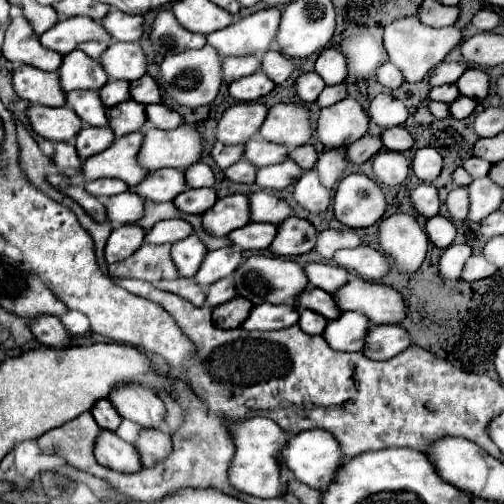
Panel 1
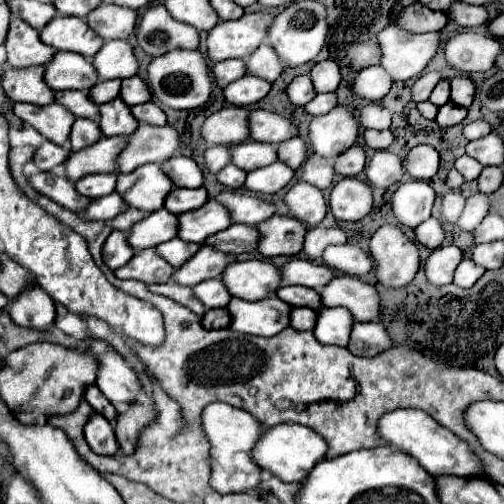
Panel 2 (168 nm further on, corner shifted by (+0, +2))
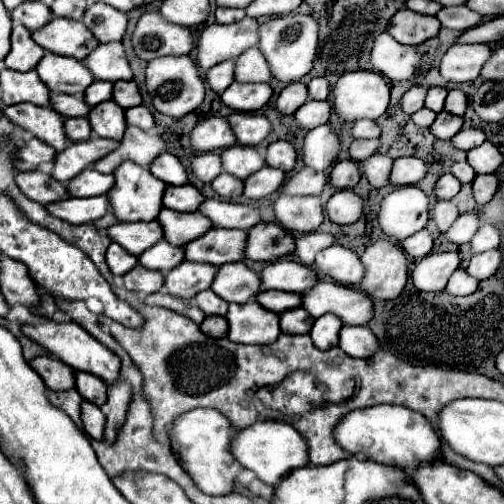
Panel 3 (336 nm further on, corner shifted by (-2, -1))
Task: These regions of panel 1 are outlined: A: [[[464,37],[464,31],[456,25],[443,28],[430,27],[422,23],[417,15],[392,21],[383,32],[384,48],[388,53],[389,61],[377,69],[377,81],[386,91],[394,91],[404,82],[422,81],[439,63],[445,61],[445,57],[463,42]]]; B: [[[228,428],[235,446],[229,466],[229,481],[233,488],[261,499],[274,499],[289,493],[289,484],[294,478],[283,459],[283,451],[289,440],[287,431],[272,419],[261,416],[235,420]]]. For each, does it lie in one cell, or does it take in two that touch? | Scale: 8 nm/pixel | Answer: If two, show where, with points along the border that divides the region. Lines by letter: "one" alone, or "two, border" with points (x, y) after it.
A: two, border (389, 61), (403, 74), (405, 81)
B: one

